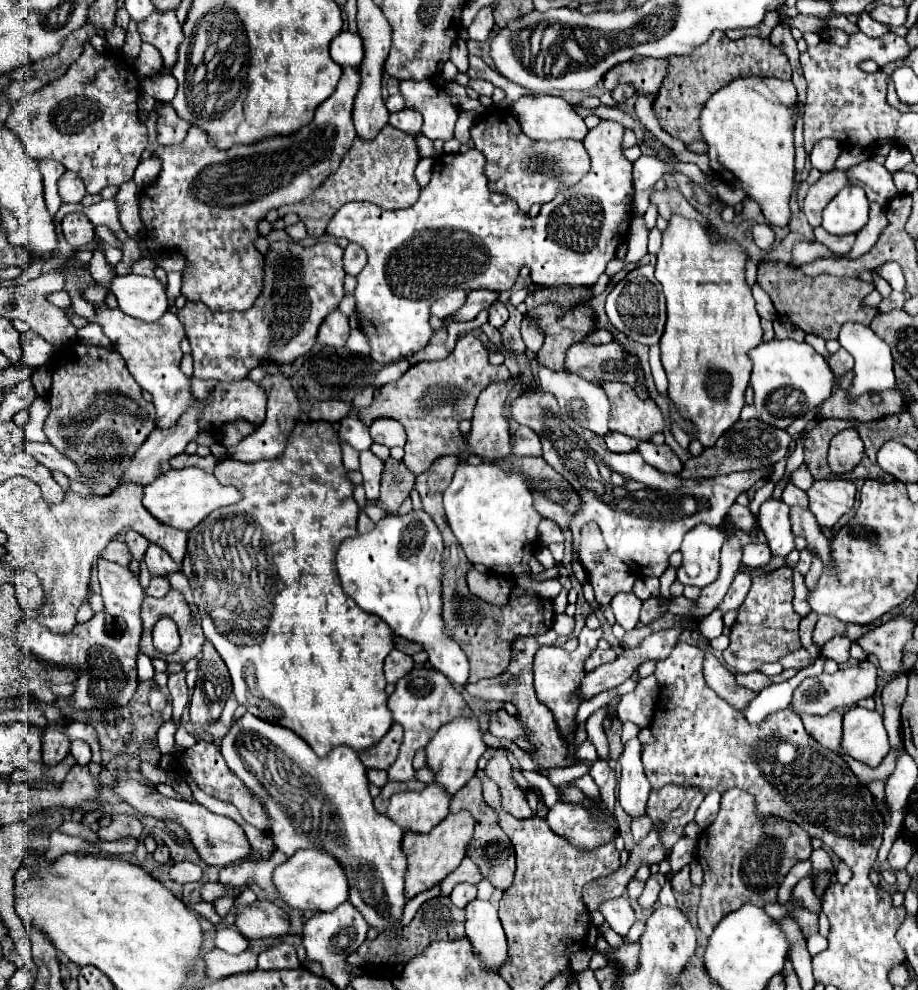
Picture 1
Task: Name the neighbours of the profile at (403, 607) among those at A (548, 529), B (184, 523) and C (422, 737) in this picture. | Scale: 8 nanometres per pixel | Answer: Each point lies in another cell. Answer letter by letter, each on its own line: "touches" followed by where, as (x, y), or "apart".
A: apart
B: apart
C: touches (445, 675)

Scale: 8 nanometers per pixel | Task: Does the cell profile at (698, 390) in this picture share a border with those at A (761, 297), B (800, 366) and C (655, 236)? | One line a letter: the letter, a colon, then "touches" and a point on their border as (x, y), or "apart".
A: touches (755, 304)
B: touches (751, 361)
C: touches (661, 245)

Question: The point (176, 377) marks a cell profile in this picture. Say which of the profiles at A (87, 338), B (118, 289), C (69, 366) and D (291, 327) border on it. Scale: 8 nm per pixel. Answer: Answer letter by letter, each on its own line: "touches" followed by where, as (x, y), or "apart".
A: touches (102, 330)
B: touches (140, 319)
C: touches (128, 370)
D: touches (178, 319)

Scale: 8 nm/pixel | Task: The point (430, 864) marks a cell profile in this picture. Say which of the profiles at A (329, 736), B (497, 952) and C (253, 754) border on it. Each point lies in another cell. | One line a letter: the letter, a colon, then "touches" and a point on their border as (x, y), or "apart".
A: apart
B: apart
C: touches (405, 866)

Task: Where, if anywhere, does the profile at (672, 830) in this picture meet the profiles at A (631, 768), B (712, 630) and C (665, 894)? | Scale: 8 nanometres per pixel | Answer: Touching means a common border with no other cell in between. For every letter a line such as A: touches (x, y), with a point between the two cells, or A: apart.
A: touches (646, 803)
B: apart
C: apart

